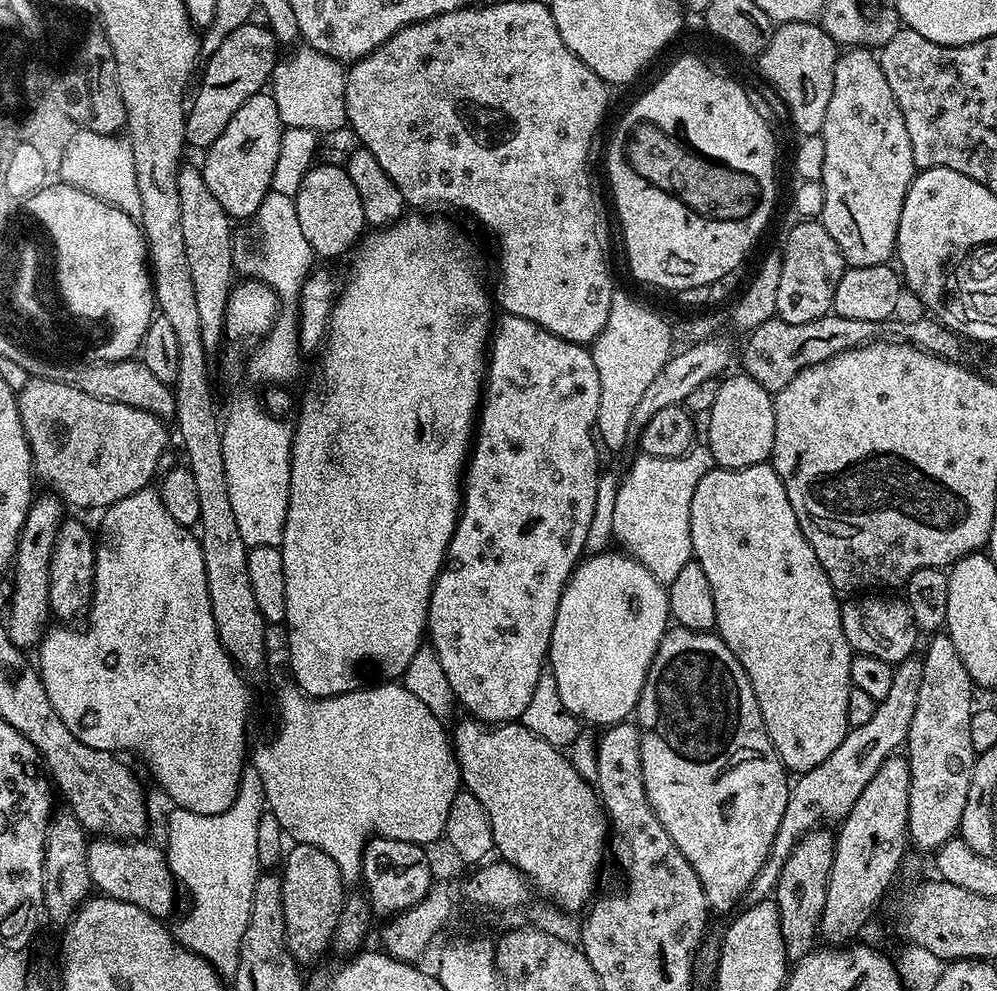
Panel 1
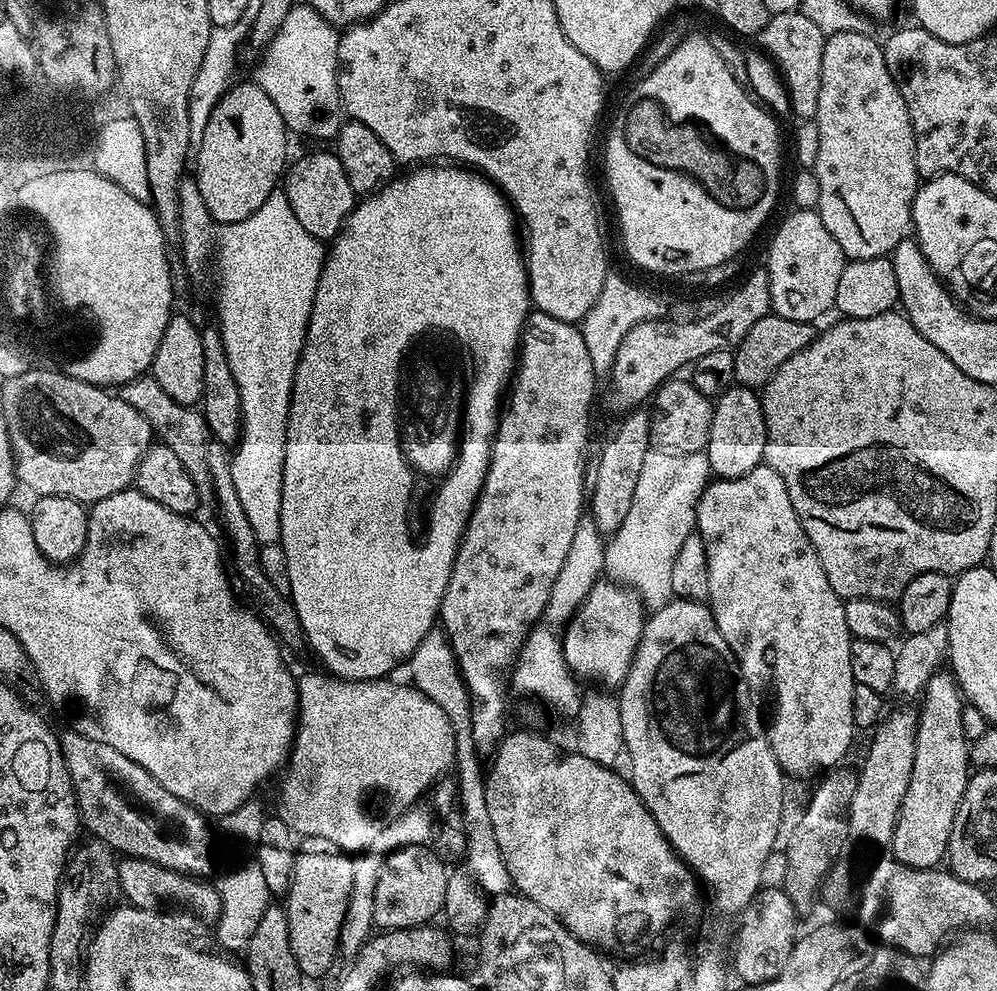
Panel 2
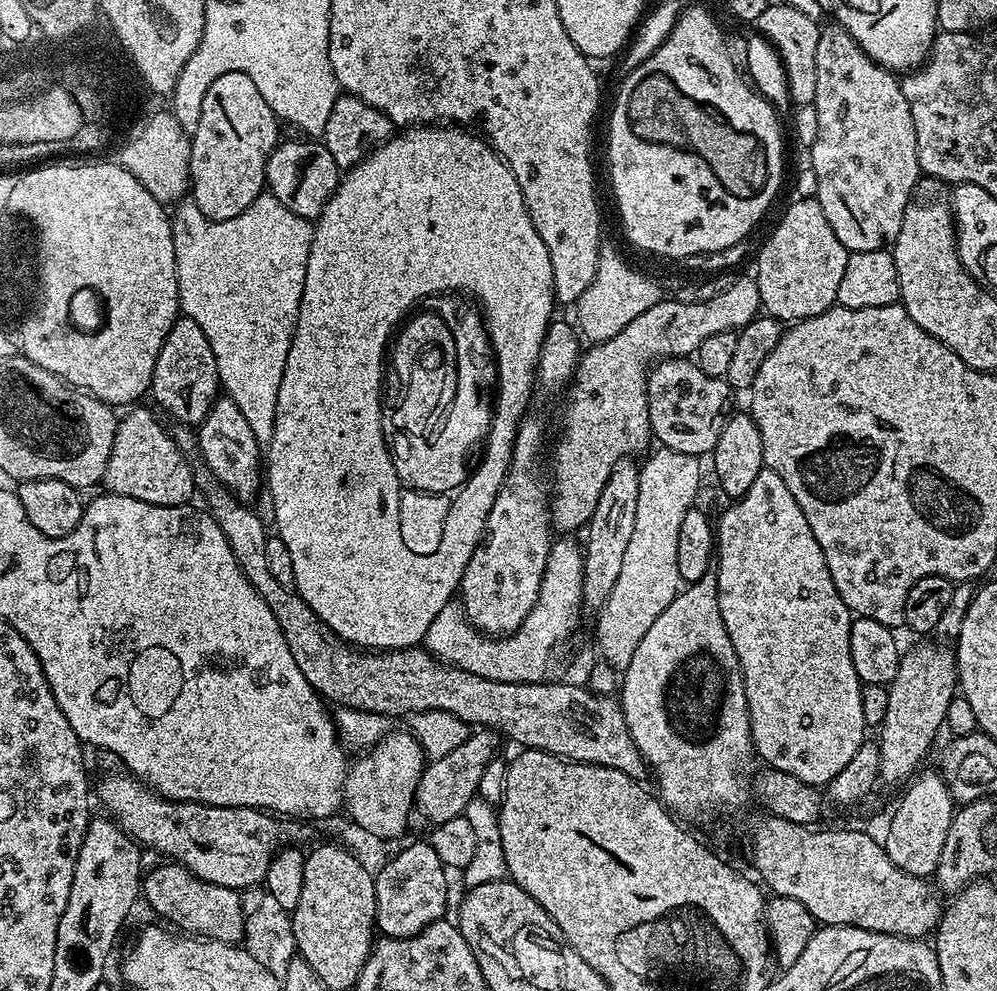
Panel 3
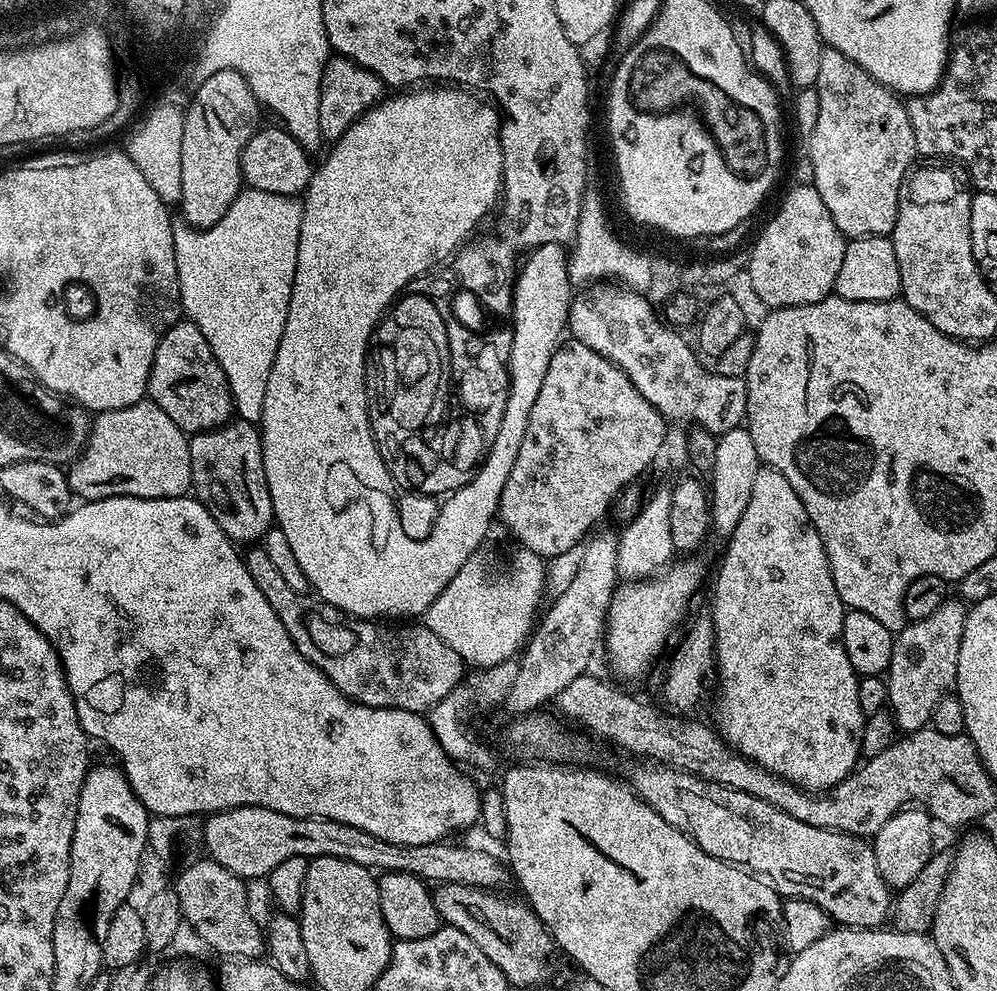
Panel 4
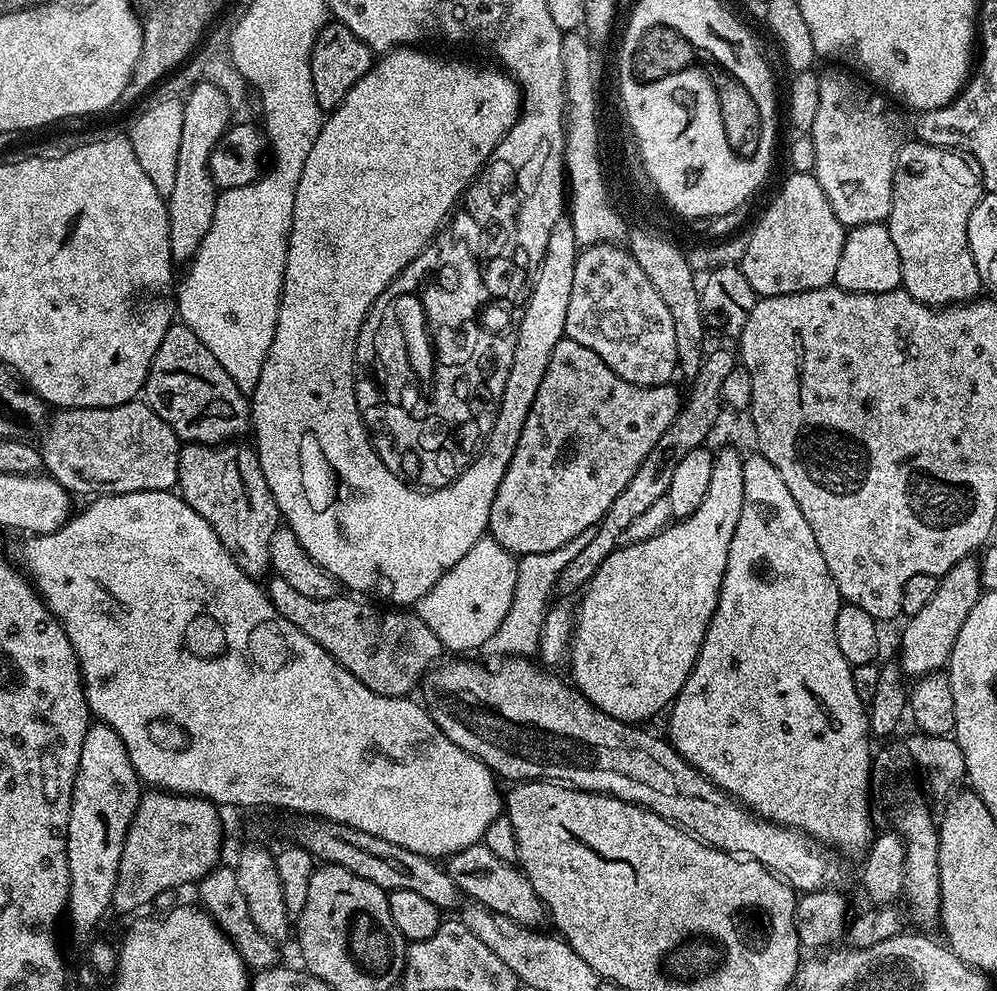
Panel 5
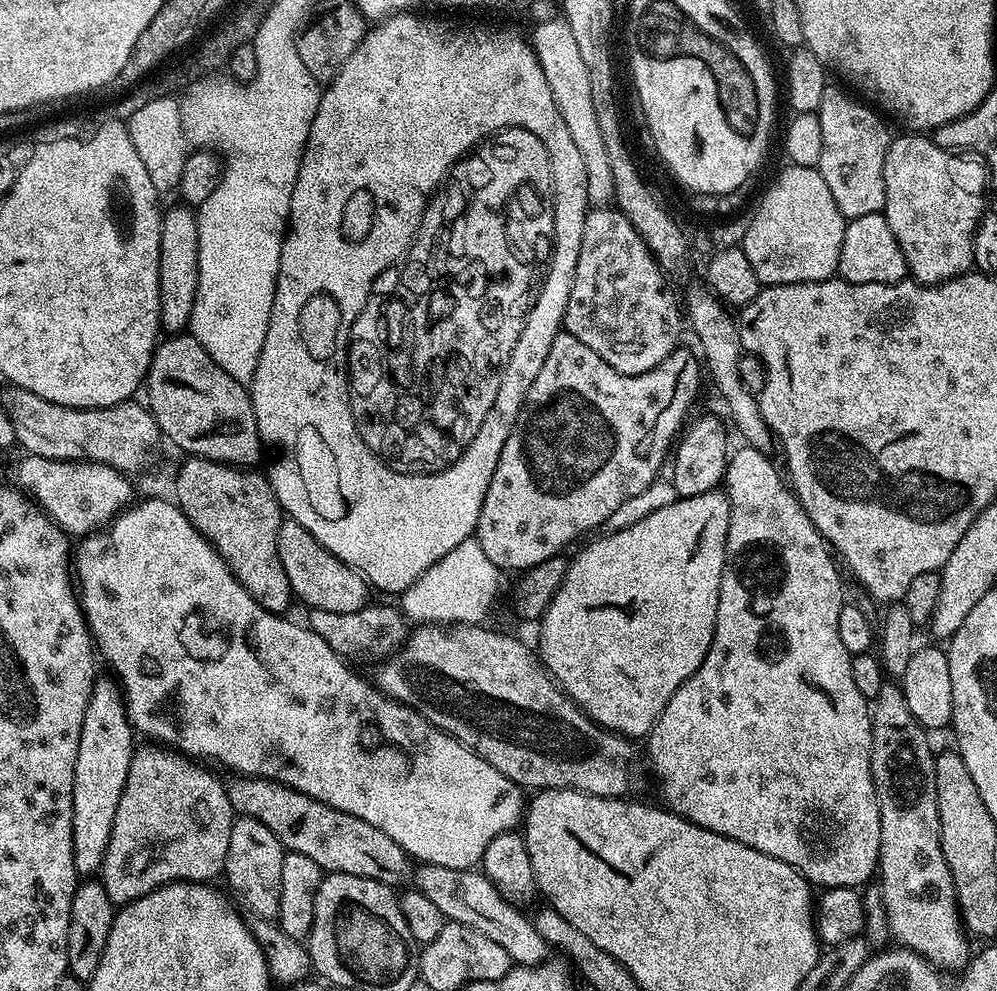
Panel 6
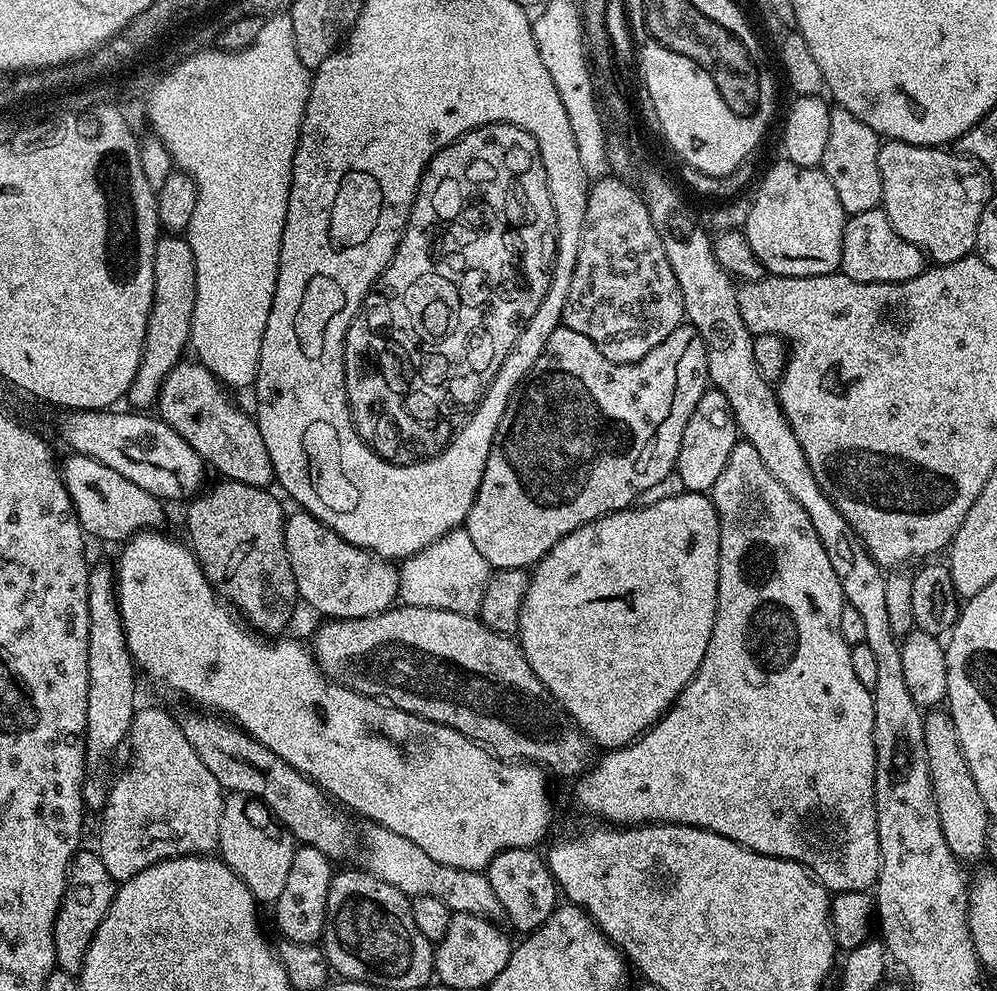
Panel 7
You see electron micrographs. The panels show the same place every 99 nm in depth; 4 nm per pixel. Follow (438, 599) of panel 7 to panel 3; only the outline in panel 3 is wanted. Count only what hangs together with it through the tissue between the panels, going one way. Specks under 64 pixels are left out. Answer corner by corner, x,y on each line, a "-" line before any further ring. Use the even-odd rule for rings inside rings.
572,538
557,539
546,562
536,604
515,634
493,638
478,631
464,615
463,607
453,602
438,610
434,622
430,622
430,630
426,630
423,647
437,660
482,678
515,684
539,684
547,677
544,675
552,664
552,651
556,644
562,643
580,620
580,608
584,604
583,577
584,554
581,545
577,541
575,544

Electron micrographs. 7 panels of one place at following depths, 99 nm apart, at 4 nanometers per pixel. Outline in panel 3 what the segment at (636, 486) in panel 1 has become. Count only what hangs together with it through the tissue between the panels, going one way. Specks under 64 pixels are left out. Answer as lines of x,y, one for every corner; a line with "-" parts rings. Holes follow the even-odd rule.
657,447
655,451
647,457
649,460
645,464
639,465
638,514
634,517
634,534
630,534
630,543
622,558
622,570
600,614
604,616
596,620
596,644
609,666
617,670
630,666
630,658
634,658
634,650
638,650
642,634
654,626
654,618
658,618
658,614
662,614
662,610
666,610
666,606
670,606
670,602
674,602
680,593
682,581
678,574
678,530
682,526
682,518
686,518
688,511
697,503
696,495
700,492
701,461
697,457
678,454
669,448

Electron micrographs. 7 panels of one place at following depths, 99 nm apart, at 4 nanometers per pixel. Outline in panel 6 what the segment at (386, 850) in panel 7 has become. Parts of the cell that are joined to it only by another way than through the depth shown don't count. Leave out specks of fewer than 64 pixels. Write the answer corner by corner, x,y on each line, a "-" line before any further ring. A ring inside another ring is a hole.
425,864
415,869
414,880
416,876
415,887
438,910
442,910
445,921
453,920
459,924
470,926
478,930
478,934
486,934
486,938
498,942
506,954
510,954
513,965
531,966
534,964
543,964
549,959
550,949
548,944
538,934
535,923
528,920
519,912
517,905
511,900
505,900
501,892
498,891
480,870
454,870
446,866
434,866

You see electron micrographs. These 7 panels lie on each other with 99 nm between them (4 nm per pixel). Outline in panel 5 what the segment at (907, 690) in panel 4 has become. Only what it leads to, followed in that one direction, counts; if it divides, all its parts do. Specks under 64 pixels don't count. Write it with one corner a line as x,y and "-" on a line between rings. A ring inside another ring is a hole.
975,559
958,562
945,576
939,577
939,581
938,590
934,590
934,598
926,602
926,607
903,621
904,633
900,636
898,663
905,677
928,676
947,665
954,650
954,642
958,642
958,630
962,630
962,622
966,622
970,610
974,610
974,606
980,601
980,566

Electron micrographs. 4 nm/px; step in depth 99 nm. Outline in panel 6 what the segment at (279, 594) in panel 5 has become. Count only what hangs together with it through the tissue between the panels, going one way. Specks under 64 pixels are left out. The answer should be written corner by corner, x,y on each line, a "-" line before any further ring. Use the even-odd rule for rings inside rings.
369,602
350,614
334,614
334,610
311,609
306,626
322,638
339,656
356,660
383,661
397,648
403,648
410,635
410,624
399,607
-
409,627
409,628
408,628
-
353,656
353,657
352,657

